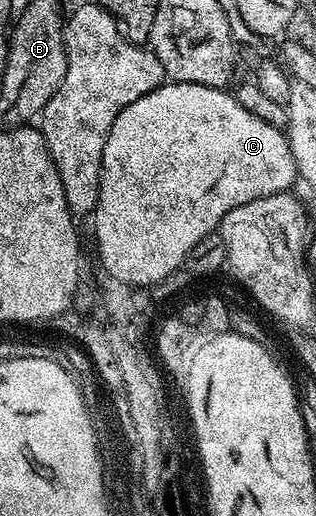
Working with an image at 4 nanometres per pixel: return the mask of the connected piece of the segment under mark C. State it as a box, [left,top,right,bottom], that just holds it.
[92,81,299,285]

